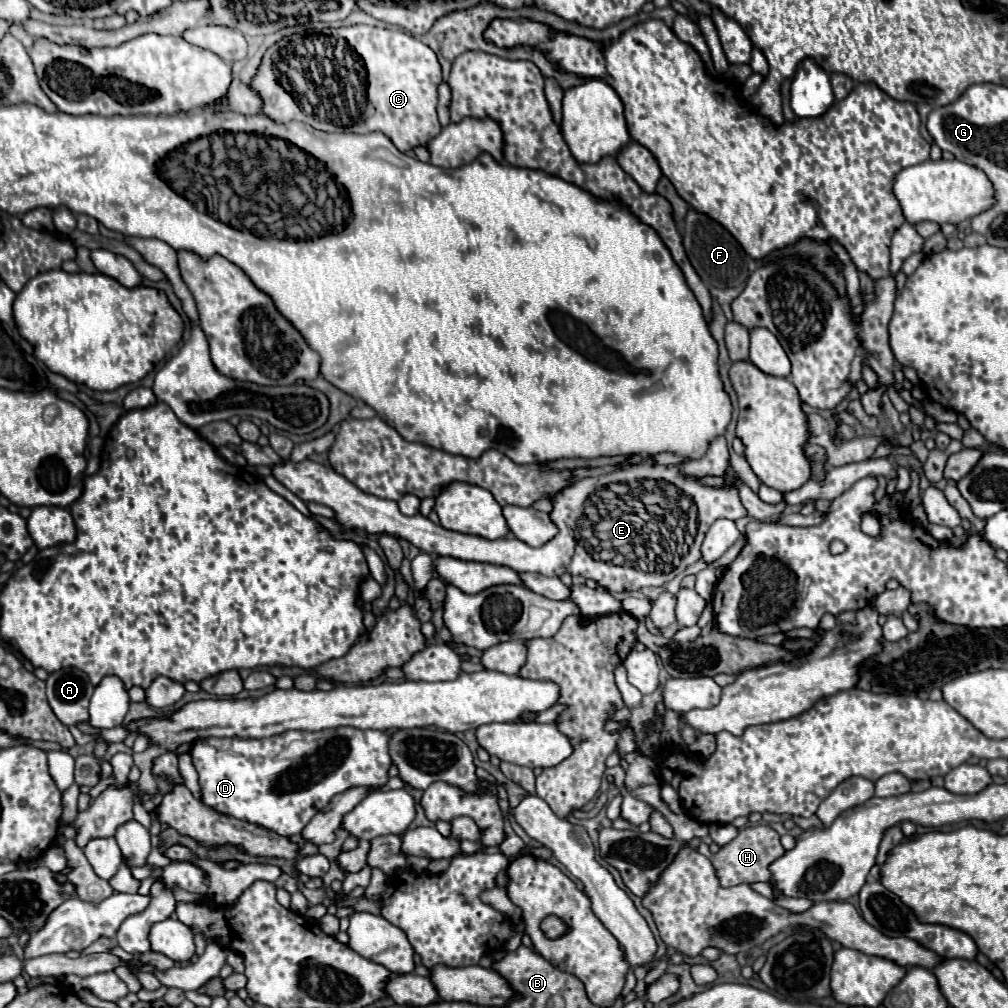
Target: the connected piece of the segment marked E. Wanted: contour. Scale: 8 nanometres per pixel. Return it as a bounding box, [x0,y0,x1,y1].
[272,436,748,594]

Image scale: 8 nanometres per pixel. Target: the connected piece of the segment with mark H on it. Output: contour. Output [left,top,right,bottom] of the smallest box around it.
[712,826,784,886]

